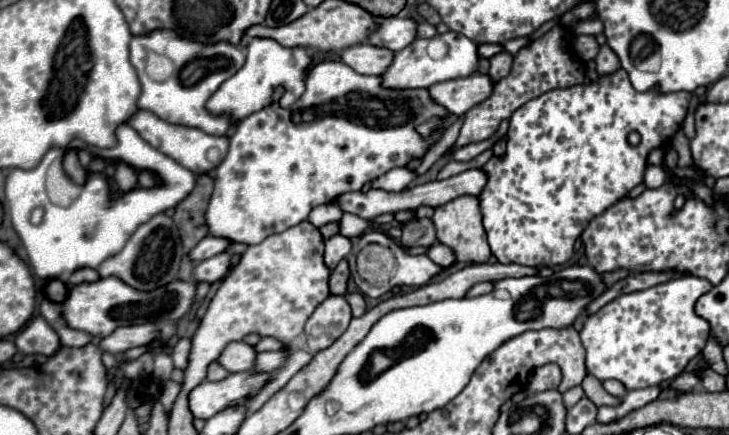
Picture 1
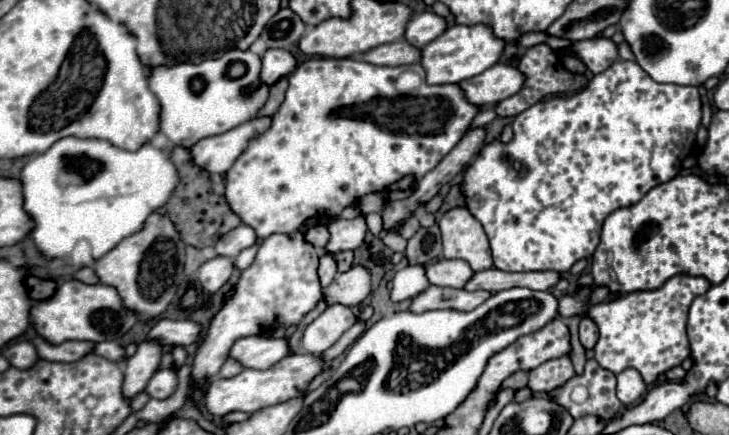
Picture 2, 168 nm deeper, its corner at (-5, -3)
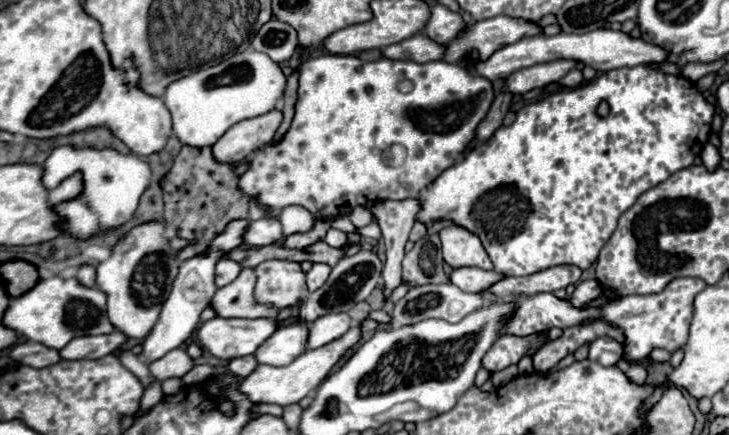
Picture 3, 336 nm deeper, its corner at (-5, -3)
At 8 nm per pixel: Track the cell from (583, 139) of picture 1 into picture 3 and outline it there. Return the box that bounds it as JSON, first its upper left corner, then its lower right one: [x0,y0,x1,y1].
[417,66,713,276]

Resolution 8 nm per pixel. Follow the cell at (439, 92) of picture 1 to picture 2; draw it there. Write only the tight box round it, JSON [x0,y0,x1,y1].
[459,64,525,106]

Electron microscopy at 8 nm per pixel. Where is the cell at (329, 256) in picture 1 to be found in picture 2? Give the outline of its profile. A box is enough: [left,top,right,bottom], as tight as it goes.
[319,254,337,288]

